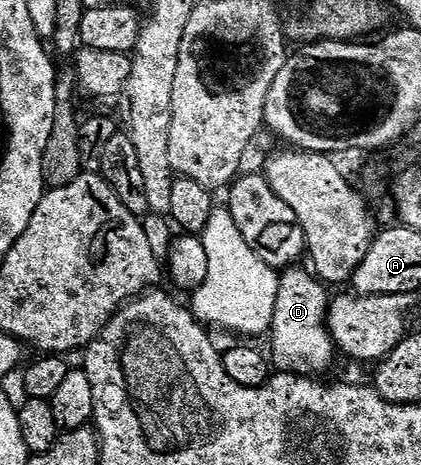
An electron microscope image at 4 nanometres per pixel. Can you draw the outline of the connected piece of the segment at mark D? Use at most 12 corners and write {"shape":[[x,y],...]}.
{"shape":[[308,266],[277,277],[271,363],[321,377],[339,355],[331,291]]}

